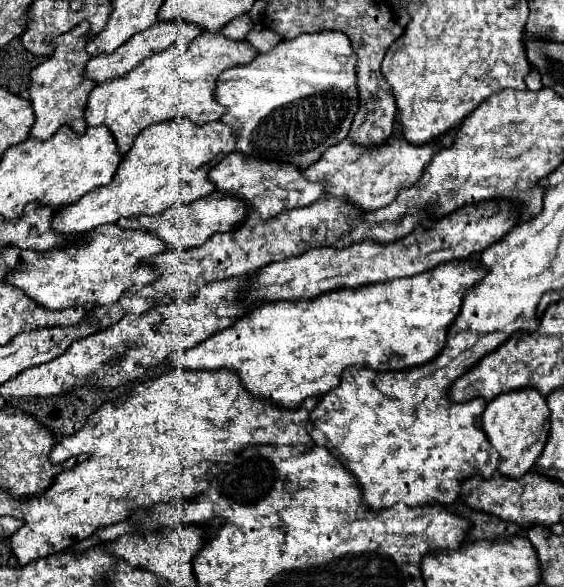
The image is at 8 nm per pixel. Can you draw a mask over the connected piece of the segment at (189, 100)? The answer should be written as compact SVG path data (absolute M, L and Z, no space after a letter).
M202 33L188 43L186 49L170 45L168 49L144 59L124 77L98 85L88 97L86 123L106 125L112 131L120 153L128 153L138 133L154 123L176 117L188 117L196 125L218 121L226 113L214 95L218 75L228 67L250 63L256 55L258 51L248 41L232 41L222 33Z

